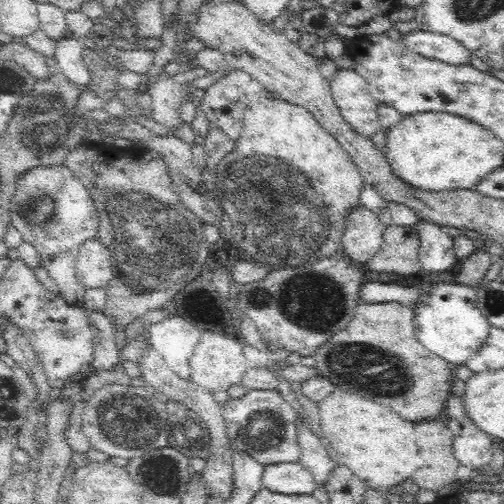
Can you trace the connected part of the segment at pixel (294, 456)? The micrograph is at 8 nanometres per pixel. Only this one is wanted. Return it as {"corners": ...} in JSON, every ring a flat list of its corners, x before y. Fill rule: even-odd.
{"corners":[[249,390,239,398,229,397,221,404,225,434,232,452,250,456,262,467,299,461,299,443,294,420,297,412,274,390]]}

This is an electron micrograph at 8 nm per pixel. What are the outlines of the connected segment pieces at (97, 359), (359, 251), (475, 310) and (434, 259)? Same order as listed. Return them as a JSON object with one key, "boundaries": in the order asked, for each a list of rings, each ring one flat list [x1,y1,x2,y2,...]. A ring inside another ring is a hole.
{"boundaries":[[[88,310,90,320,97,330,92,370,112,370,120,364,120,355,114,343,115,327,103,313]],[[360,205,348,213,340,248,354,265,364,265,379,253,384,231,378,217]],[[439,283,427,285,418,298,418,304,414,304,414,324,416,324,416,338,422,346,426,346,430,352,438,354,446,362,453,366,465,364,465,362,487,340,491,324,481,313,477,305,476,287,464,286,454,283]],[[419,221,415,226,420,240,419,259,422,270,426,272,444,273,449,271,456,264,457,256,455,255,453,238,448,235,446,228,434,223]]]}

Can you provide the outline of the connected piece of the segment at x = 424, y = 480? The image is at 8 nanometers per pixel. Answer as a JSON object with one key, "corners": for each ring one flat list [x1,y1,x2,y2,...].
{"corners":[[442,419,422,422,414,426,419,454,424,458,424,466,412,474,414,484,430,492,438,492,442,487,457,482,459,463,453,454,453,435]]}

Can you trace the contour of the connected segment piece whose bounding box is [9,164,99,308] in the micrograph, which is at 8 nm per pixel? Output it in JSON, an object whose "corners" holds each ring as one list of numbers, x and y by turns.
{"corners":[[64,164,34,166,18,178,9,209,10,225,21,232,23,242,29,242,36,248,41,257,41,266,48,270,58,294,68,304,85,308,82,297,86,288,79,284,75,264,80,244,96,237,99,220,92,197,80,179,74,177]]}

